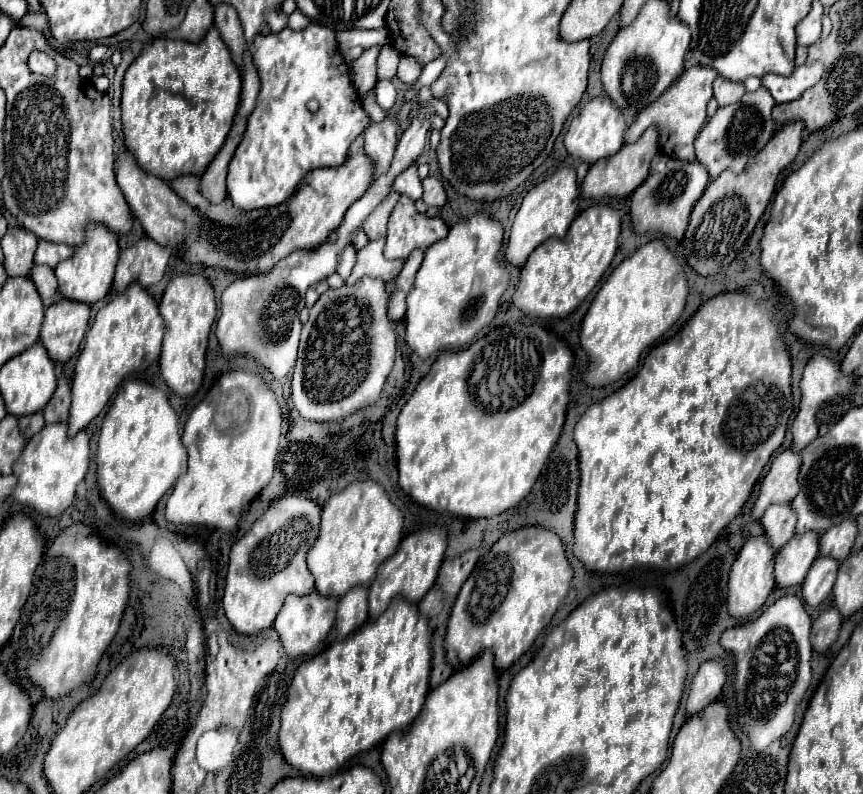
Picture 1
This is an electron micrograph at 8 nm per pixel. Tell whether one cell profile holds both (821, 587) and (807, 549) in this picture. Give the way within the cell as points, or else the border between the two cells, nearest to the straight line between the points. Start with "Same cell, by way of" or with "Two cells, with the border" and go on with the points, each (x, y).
Two cells, with the border (801, 586), (811, 565), (819, 554)

